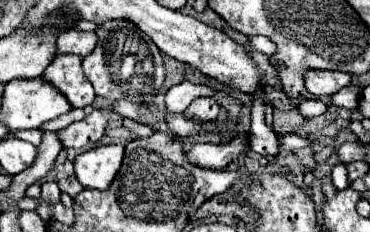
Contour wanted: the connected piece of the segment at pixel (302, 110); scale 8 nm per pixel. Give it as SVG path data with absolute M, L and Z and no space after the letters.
M303 100L297 105L297 110L303 117L312 118L324 113L324 103L320 100Z

